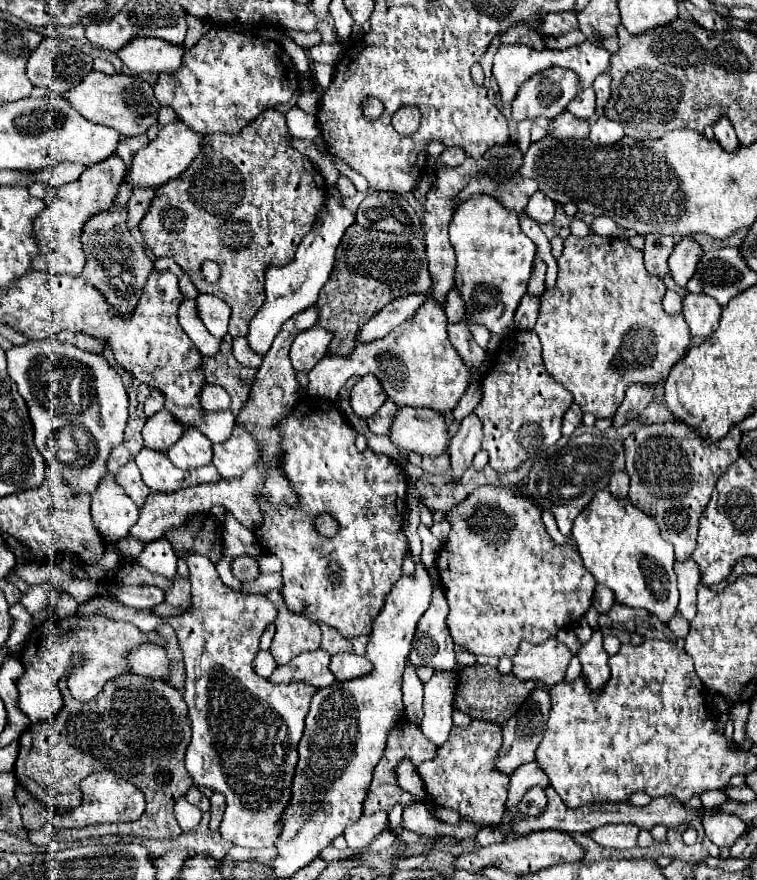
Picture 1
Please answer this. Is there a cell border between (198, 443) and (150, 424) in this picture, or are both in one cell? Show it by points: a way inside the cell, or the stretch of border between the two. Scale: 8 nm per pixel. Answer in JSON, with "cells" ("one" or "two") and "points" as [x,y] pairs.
{"cells":"two","points":[[166,453],[173,445],[175,445],[177,441],[179,441],[179,439],[181,439],[181,437],[183,437],[185,431],[188,431],[190,428]]}

